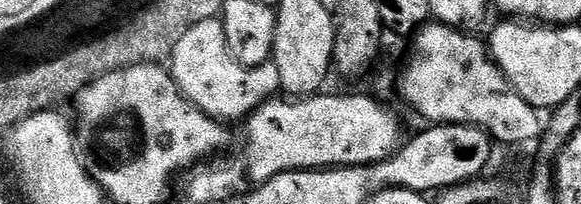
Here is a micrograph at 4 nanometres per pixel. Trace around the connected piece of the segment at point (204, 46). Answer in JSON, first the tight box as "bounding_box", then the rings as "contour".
{"bounding_box":[169,17,281,121],"contour":[[[219,17],[201,21],[183,34],[171,54],[169,70],[182,95],[210,119],[220,121],[246,120],[251,112],[281,91],[274,61],[257,67],[246,67],[244,63],[237,62],[235,54],[229,49],[223,21]]]}

